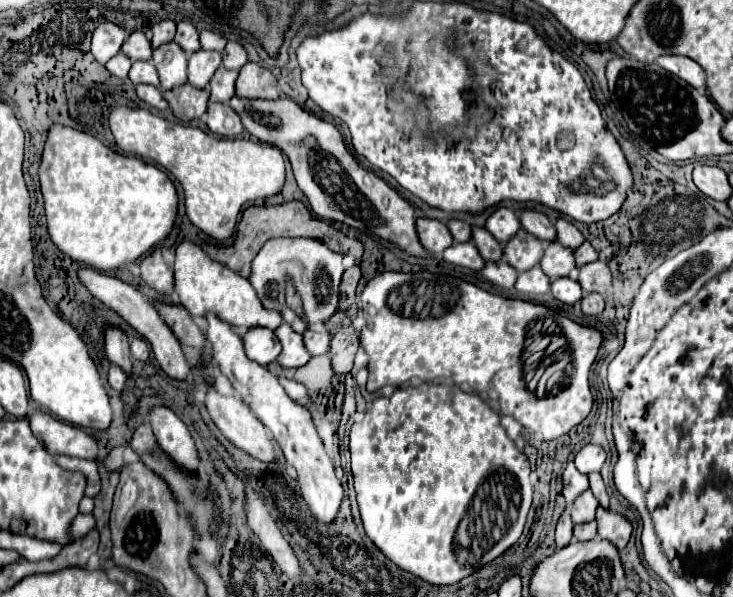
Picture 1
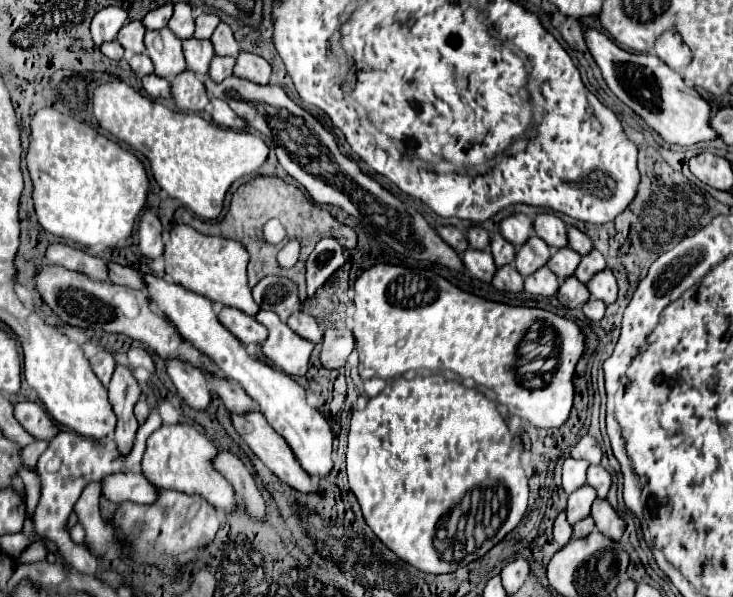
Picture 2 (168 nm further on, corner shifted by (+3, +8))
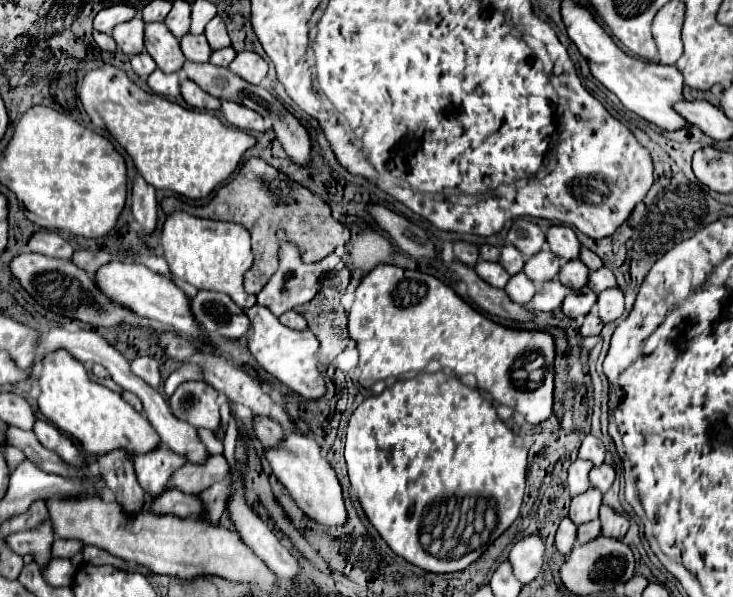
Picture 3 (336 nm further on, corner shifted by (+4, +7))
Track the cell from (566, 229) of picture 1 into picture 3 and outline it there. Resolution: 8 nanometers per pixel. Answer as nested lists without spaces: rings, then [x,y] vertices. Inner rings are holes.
[[[582,246],[582,250],[580,250],[580,260],[582,260],[590,270],[598,270],[598,268],[602,266],[602,260],[600,260],[592,250],[588,250],[588,248],[584,248],[584,246]]]

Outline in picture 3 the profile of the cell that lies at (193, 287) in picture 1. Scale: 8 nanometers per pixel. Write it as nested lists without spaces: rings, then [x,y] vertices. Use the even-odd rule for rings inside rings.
[[[174,212],[164,224],[162,248],[172,276],[196,286],[198,290],[224,292],[240,308],[252,308],[256,304],[256,296],[246,294],[242,286],[246,270],[252,266],[250,234],[244,230],[244,226],[204,220],[186,212]]]

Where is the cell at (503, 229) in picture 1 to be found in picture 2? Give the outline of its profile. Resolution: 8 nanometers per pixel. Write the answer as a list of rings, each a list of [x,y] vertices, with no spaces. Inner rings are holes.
[[[523,213],[511,215],[501,221],[501,235],[515,247],[525,245],[527,239],[531,237],[531,233],[533,233],[533,221],[531,221],[531,217],[527,217]]]

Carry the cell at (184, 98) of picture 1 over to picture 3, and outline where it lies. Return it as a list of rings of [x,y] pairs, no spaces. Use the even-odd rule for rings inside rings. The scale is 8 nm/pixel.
[[[182,78],[180,82],[180,94],[184,98],[184,102],[192,108],[198,108],[198,110],[218,110],[220,108],[220,100],[206,94],[200,86],[192,84],[188,78]]]

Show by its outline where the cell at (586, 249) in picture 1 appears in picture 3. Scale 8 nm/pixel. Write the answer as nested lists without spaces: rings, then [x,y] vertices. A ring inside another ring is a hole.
[[[602,266],[600,270],[590,272],[590,276],[588,276],[588,288],[590,290],[594,290],[598,294],[604,288],[610,288],[610,286],[616,286],[616,278],[614,278],[612,270],[608,270],[606,266]]]

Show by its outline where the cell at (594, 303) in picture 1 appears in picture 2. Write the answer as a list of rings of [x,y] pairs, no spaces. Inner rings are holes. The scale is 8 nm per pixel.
[[[589,299],[589,301],[583,305],[583,313],[585,313],[585,317],[587,317],[589,321],[599,323],[599,321],[603,319],[603,315],[605,315],[605,305],[601,305],[601,301],[597,301],[597,299]]]

